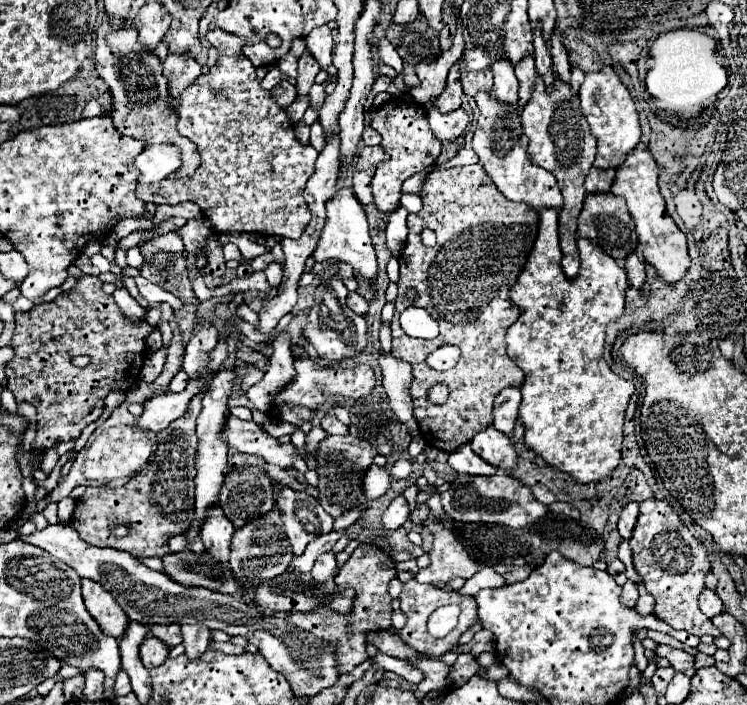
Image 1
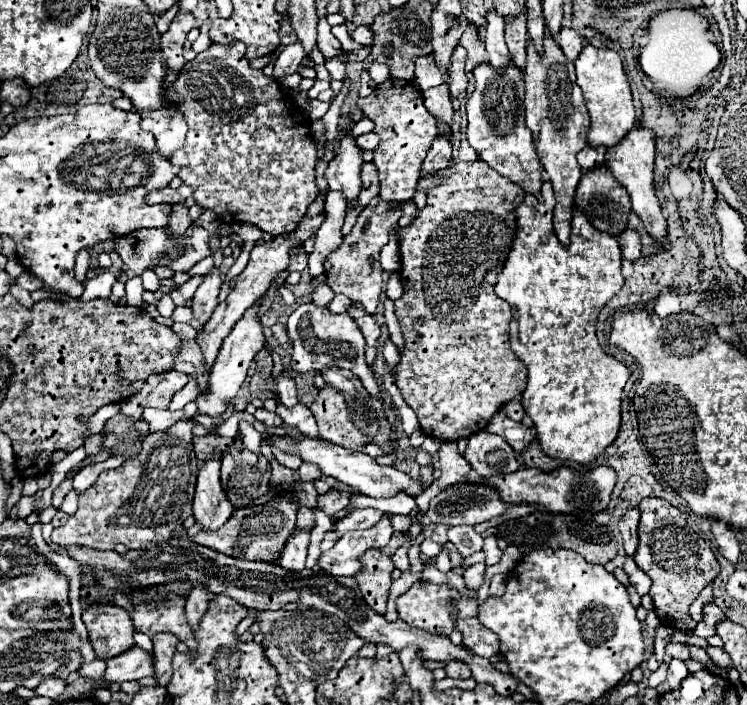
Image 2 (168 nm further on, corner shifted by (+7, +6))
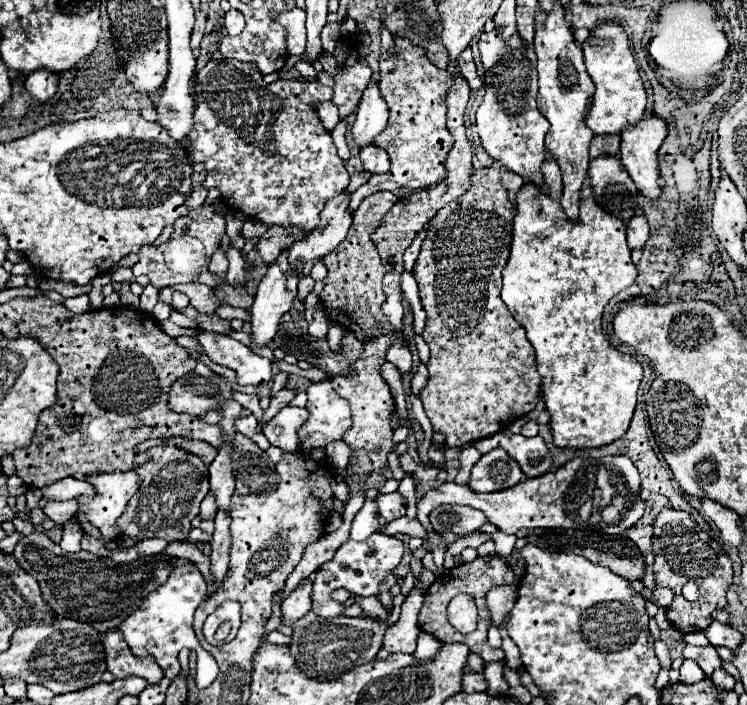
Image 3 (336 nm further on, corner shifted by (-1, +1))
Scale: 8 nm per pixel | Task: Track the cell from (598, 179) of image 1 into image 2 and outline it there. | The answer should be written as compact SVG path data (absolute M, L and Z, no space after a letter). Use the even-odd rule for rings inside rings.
M586 145L578 153L578 165L582 167L582 171L600 167L604 163L604 153L606 153L606 147L590 147L590 145Z

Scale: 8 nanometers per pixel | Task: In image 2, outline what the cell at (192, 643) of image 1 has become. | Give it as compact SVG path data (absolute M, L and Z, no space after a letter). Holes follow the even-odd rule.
M196 585L192 587L188 601L186 601L186 617L190 627L196 627L200 617L206 613L208 609L208 601L210 601L210 593L204 589L204 585Z

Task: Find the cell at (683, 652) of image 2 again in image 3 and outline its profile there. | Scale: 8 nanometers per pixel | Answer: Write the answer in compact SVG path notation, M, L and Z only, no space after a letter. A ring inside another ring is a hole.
M686 644L682 656L684 658L692 658L708 676L710 676L712 670L720 668L720 664L722 664L722 660L720 660L720 656L718 656L714 646L704 646L702 648L702 646L690 646L690 644Z

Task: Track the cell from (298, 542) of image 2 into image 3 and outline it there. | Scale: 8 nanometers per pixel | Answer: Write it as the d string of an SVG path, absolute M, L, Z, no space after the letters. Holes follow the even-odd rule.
M304 578L304 580L282 600L284 624L290 626L294 620L302 618L302 616L310 610L310 606L312 606L310 594L312 594L312 580L310 580L310 578Z

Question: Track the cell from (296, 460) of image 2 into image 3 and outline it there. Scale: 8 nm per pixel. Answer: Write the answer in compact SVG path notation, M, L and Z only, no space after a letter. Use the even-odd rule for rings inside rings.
M286 406L282 408L270 422L264 424L262 434L268 438L268 442L282 452L296 452L298 450L298 430L302 424L308 420L308 410L306 408L294 408Z

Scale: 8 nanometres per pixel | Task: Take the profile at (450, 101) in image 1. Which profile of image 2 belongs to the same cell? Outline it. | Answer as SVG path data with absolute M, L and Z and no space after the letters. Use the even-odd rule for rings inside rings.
M458 45L454 55L452 55L452 65L450 65L450 71L448 71L450 97L458 97L468 87L468 77L464 73L464 61L466 61L466 49L462 45Z

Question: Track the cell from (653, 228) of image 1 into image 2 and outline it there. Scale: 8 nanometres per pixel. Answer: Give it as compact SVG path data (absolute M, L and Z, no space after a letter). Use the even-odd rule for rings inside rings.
M636 125L628 131L626 139L622 143L610 147L606 151L606 163L604 163L616 177L620 185L626 187L632 199L632 211L644 221L646 231L660 243L666 243L666 219L660 211L658 197L654 193L654 179L652 179L652 169L654 169L654 133L642 125Z

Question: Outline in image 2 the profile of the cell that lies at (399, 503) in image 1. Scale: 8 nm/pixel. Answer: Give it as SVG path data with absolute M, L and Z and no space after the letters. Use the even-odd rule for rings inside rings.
M384 517L376 527L366 531L346 533L330 551L322 553L318 565L322 571L338 577L354 577L362 571L362 555L368 549L382 549L392 537L392 523Z

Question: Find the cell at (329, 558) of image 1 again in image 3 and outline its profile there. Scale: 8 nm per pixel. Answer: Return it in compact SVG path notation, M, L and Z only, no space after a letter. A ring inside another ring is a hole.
M366 500L362 510L354 516L348 540L366 540L372 532L376 532L378 530L376 512L378 512L378 508L376 508L374 500Z

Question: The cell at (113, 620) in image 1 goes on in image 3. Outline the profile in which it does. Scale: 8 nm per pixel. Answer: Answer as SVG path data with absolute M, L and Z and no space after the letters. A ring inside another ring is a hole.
M112 628L100 634L100 638L102 638L104 652L106 652L106 666L116 678L140 676L148 680L148 684L156 684L162 680L164 674L160 672L160 666L156 664L156 660L152 660L150 654L136 656L124 642L124 636L120 634L118 628Z

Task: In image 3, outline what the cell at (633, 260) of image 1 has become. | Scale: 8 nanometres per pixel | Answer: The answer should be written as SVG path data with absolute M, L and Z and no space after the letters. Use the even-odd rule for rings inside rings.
M636 214L628 224L628 246L630 250L642 250L646 246L648 240L648 222L644 218L644 214Z

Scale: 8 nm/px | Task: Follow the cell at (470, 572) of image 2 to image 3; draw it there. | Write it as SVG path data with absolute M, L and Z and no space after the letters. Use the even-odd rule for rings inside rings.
M514 584L512 586L494 586L494 588L488 590L488 594L486 594L486 606L488 606L488 610L490 610L492 620L496 622L496 626L500 626L504 614L512 610L512 606L516 602L516 596L518 596L516 590L518 588Z

